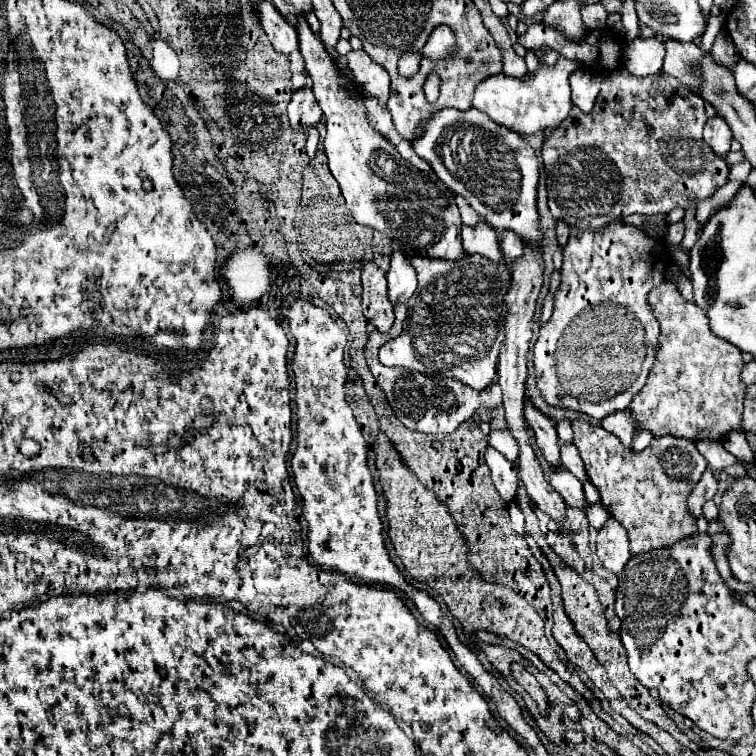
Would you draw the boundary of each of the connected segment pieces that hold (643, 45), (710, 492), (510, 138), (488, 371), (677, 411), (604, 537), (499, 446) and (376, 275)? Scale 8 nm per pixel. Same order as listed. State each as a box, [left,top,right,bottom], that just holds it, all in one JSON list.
[[624,38,666,76],[688,470,718,518],[412,108,542,246],[380,256,508,390],[628,280,746,440],[596,518,630,574],[488,430,520,468],[362,262,394,332]]

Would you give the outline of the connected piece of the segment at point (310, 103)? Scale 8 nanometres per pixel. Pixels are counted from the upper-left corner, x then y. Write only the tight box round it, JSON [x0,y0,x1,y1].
[288,90,322,130]

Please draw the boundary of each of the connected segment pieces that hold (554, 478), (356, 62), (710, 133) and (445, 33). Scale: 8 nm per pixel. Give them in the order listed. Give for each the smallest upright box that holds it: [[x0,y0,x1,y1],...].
[[550,468,588,510],[346,50,390,108],[704,116,732,156],[424,26,456,60]]

